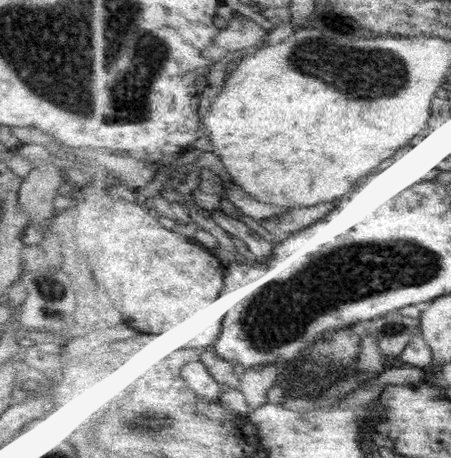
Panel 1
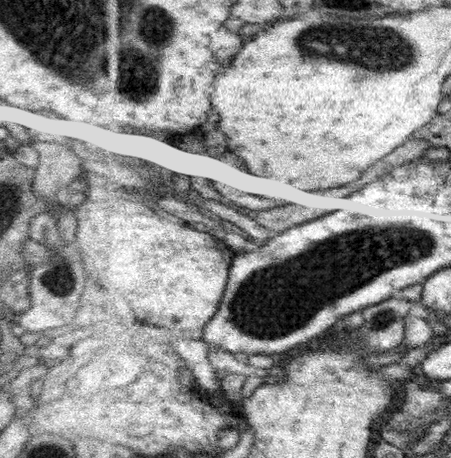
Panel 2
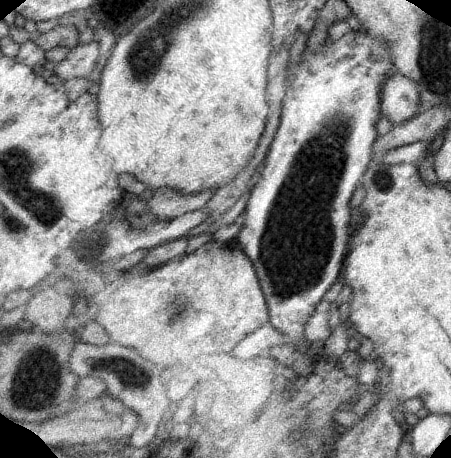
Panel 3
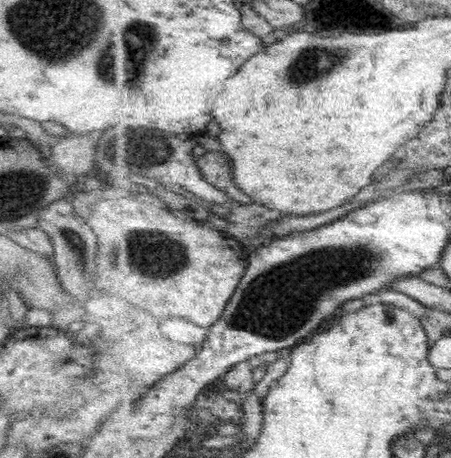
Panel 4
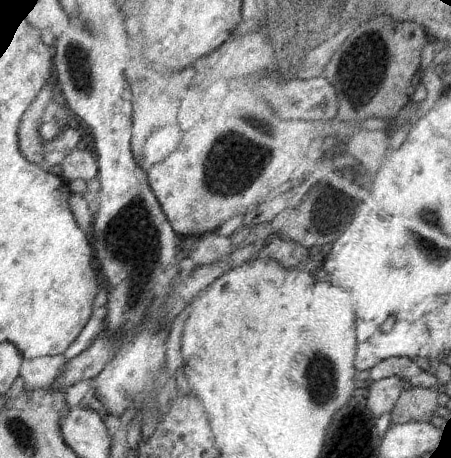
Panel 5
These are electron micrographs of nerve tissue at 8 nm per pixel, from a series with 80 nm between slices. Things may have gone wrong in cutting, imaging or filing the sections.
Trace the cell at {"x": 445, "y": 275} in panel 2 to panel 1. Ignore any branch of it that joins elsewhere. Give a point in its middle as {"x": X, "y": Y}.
{"x": 450, "y": 323}

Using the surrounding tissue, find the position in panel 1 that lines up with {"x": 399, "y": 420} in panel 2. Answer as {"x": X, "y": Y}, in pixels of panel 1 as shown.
{"x": 402, "y": 430}

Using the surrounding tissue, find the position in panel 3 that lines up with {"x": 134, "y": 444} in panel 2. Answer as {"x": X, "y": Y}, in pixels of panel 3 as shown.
{"x": 308, "y": 440}

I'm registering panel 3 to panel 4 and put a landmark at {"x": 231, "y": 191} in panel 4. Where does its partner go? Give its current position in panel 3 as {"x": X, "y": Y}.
{"x": 182, "y": 212}

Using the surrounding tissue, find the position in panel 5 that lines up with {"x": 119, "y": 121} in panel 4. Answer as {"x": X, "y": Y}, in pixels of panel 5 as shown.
{"x": 369, "y": 198}

